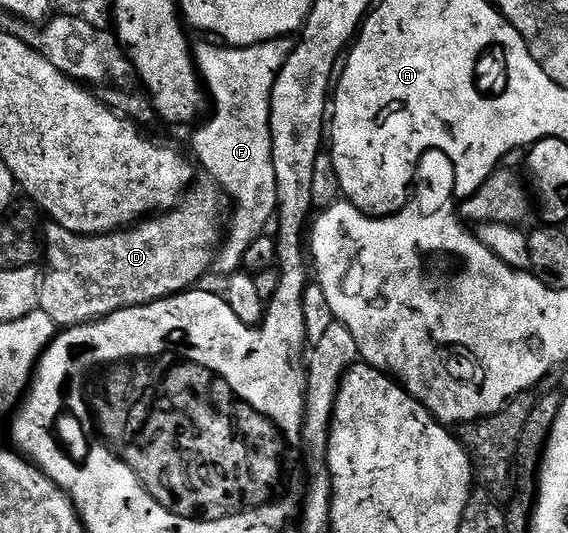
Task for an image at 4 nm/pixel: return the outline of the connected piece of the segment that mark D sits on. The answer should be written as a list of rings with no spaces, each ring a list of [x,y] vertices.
[[[208,179],[205,182],[205,185],[193,184],[192,188],[184,194],[183,201],[175,209],[169,209],[159,215],[149,216],[123,231],[99,233],[96,237],[87,237],[81,233],[66,231],[62,226],[55,223],[45,224],[42,229],[42,257],[45,262],[48,260],[48,270],[43,270],[40,282],[39,308],[41,311],[46,315],[50,315],[50,319],[54,319],[57,327],[71,327],[84,325],[88,321],[99,321],[101,317],[110,315],[119,309],[129,309],[135,305],[149,305],[151,301],[160,301],[163,297],[174,297],[177,293],[191,290],[194,285],[194,282],[192,282],[192,249],[196,249],[200,245],[201,259],[208,262],[208,265],[213,264],[224,235],[224,213],[222,212],[222,199],[224,200],[224,197],[222,191],[214,181]]]

